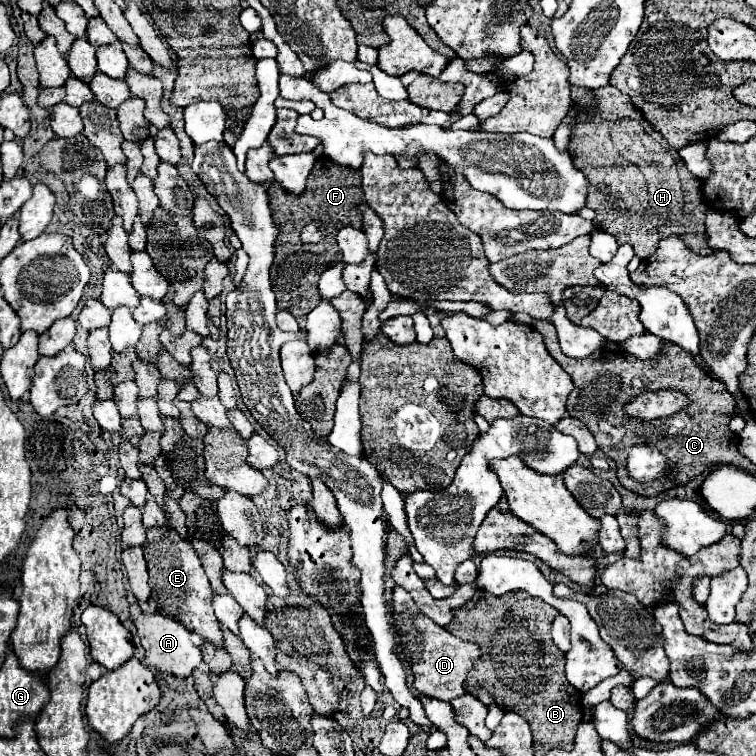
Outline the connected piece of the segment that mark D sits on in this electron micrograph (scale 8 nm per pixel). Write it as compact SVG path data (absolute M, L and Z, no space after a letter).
M398 585L394 587L392 607L394 607L394 621L402 641L402 649L404 649L406 661L410 663L410 671L414 673L416 691L420 695L428 695L440 701L452 701L454 697L464 695L466 673L468 669L474 667L474 661L478 661L480 657L478 645L462 641L452 633L448 633L444 627L434 625L434 621L422 615L422 611L418 609L410 593Z

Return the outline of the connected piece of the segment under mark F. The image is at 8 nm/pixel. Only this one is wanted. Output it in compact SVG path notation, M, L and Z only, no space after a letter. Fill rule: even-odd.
M324 155L316 161L314 169L310 171L306 193L302 197L294 197L278 187L270 189L272 213L280 229L276 241L276 257L270 271L278 309L286 309L294 313L294 317L304 317L318 305L320 299L318 279L322 271L332 263L340 261L340 247L336 243L336 233L342 227L362 229L362 211L358 209L360 203L364 203L362 173L358 169L340 167L338 163L330 161ZM310 221L320 221L326 229L326 237L322 237L322 241L318 243L306 245L300 241L300 229L306 227Z

